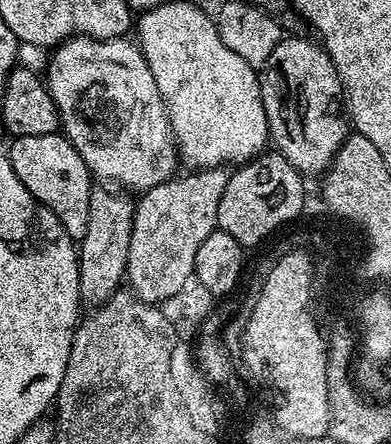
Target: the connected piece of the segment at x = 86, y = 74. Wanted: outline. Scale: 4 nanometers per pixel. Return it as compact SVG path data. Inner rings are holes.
M76 36L60 42L50 51L51 63L47 66L45 81L59 109L62 135L77 148L92 175L124 191L142 192L176 177L175 165L180 165L181 159L157 80L153 80L153 72L149 72L143 51L129 39L127 36L109 40Z

